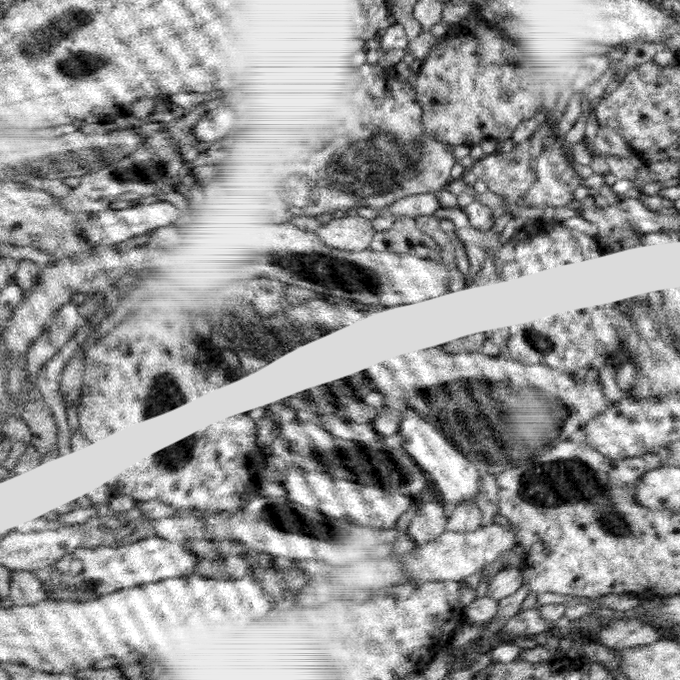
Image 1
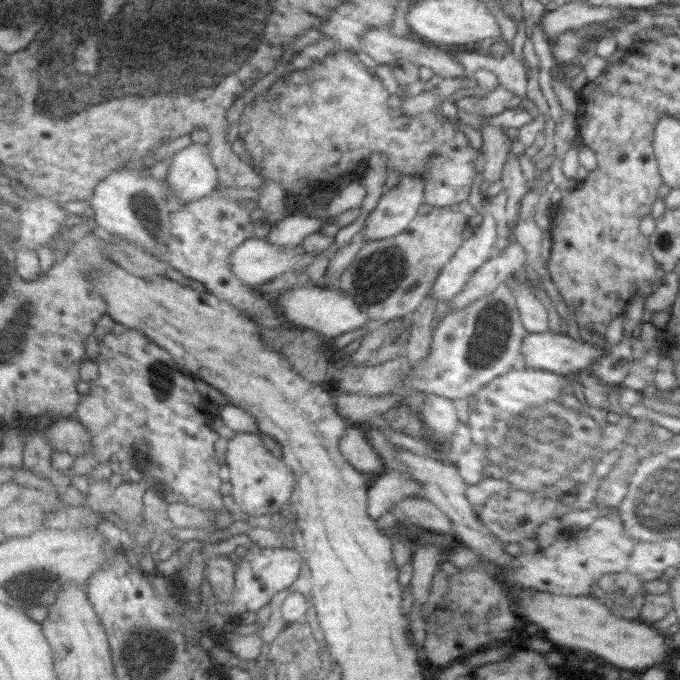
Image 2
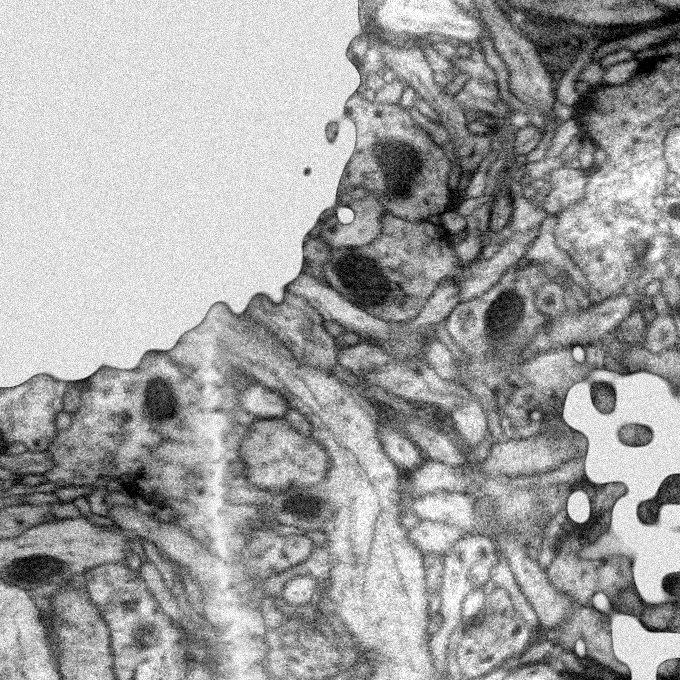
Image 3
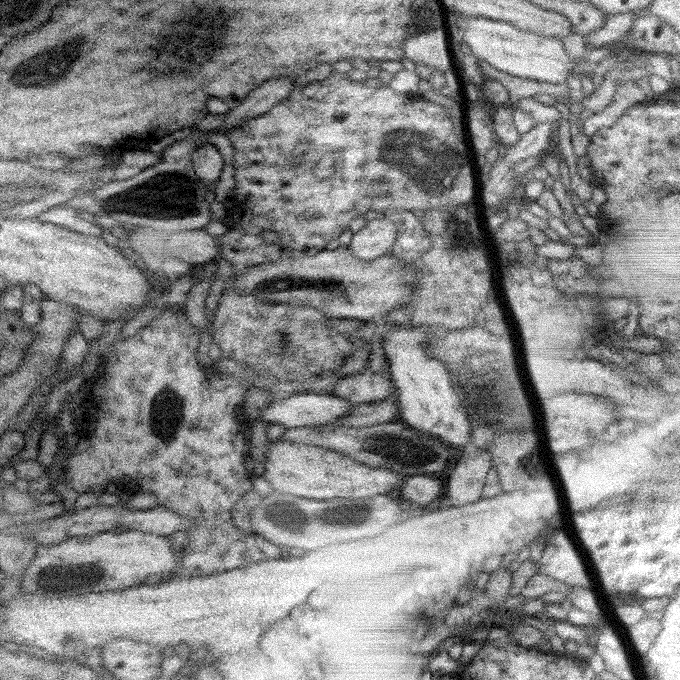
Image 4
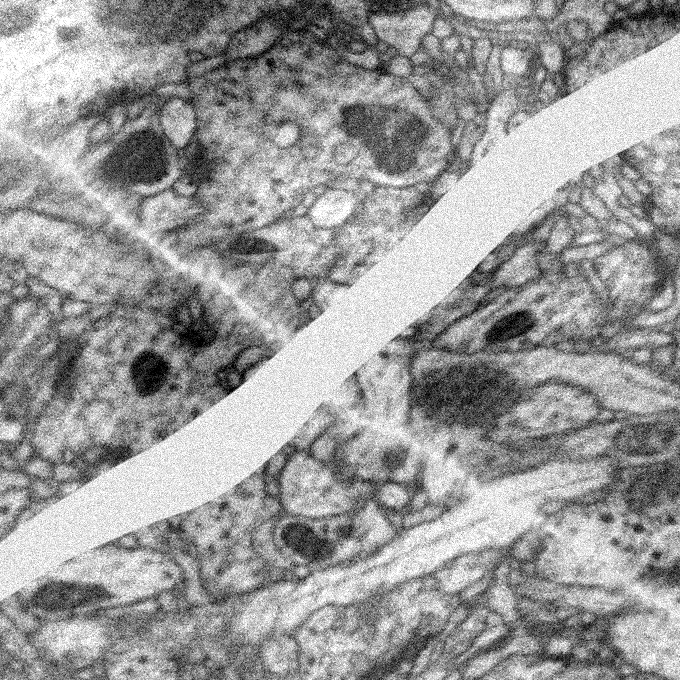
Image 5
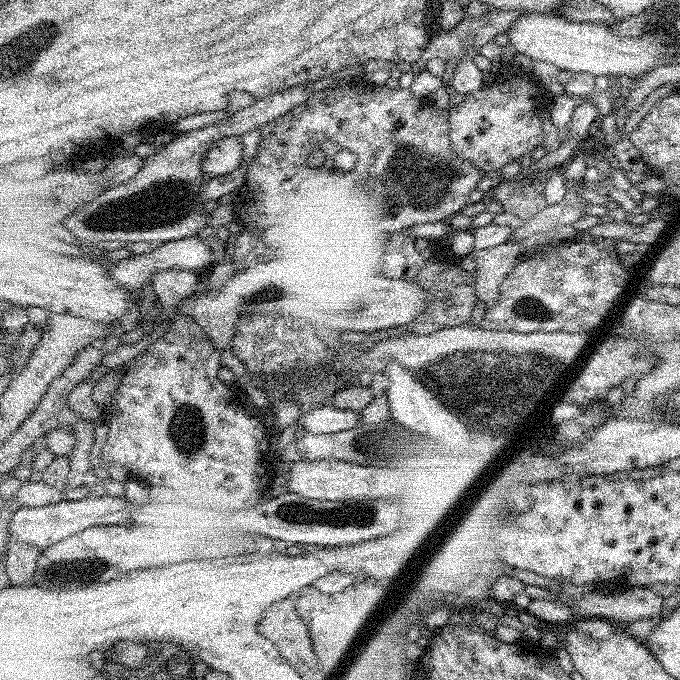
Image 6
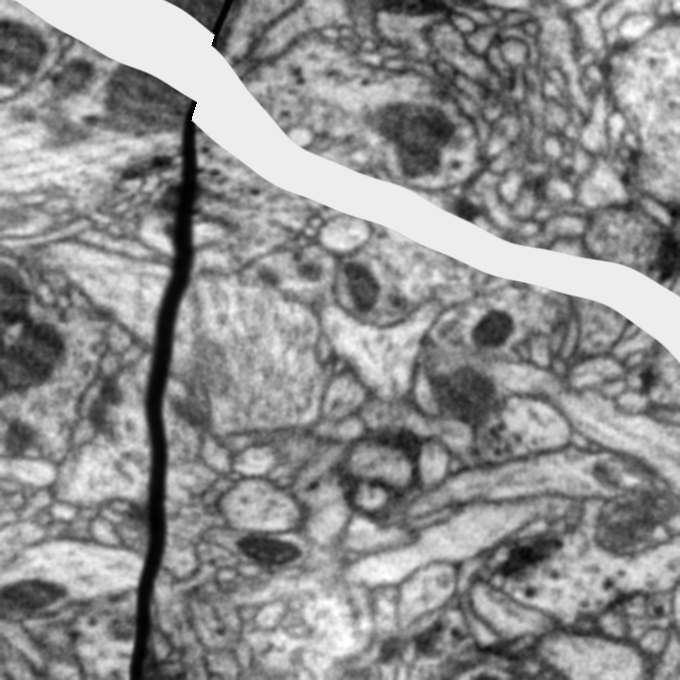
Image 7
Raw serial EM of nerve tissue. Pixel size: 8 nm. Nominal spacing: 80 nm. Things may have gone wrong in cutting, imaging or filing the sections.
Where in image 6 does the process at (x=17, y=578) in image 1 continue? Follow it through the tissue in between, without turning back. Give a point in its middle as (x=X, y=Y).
(x=23, y=562)

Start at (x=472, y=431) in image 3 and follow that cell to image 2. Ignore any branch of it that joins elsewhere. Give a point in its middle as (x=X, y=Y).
(x=439, y=414)

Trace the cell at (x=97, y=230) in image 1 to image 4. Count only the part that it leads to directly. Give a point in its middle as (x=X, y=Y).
(x=194, y=248)

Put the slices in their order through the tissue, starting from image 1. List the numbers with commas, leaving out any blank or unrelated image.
1, 6, 4, 5, 7, 3, 2

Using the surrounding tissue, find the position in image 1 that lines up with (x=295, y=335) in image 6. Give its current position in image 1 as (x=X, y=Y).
(x=274, y=296)

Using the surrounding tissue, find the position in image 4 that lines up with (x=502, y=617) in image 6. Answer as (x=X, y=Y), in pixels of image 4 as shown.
(x=538, y=626)

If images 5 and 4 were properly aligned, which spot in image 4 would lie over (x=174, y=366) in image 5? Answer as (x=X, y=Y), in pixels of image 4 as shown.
(x=187, y=401)

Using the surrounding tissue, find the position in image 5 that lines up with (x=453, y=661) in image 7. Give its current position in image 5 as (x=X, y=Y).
(x=488, y=640)

